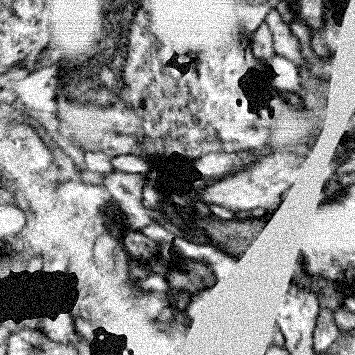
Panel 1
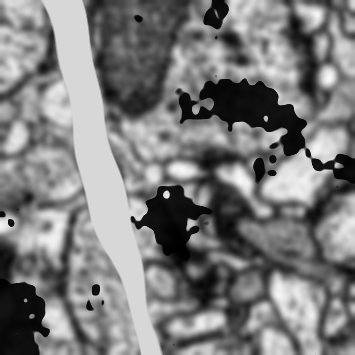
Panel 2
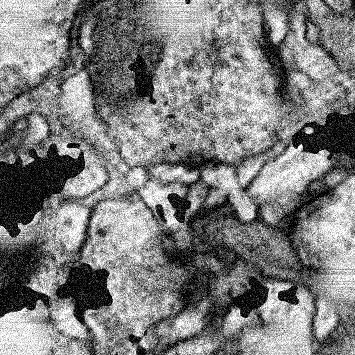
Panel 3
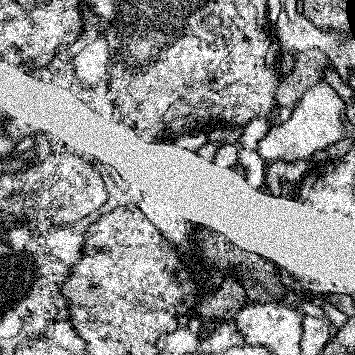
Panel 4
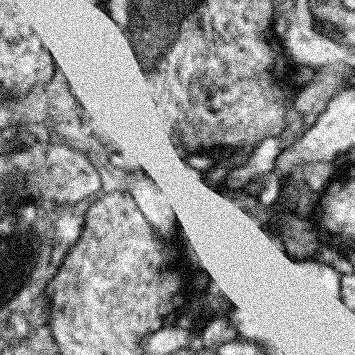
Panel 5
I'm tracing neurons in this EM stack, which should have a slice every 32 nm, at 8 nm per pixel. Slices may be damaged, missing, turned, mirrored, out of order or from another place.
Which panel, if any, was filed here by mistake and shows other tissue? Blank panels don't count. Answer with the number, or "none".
none

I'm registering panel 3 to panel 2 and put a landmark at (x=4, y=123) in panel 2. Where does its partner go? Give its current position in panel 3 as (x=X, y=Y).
(x=22, y=118)

